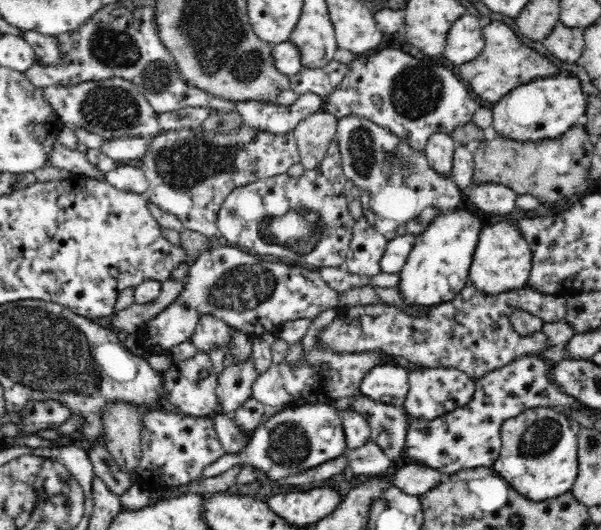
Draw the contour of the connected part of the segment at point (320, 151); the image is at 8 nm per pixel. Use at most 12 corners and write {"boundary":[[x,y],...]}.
{"boundary":[[305,116],[292,133],[305,169],[317,168],[336,138],[338,118]]}

